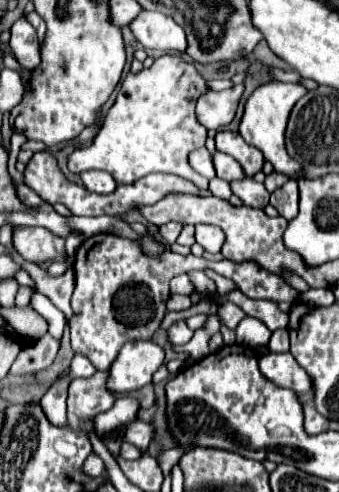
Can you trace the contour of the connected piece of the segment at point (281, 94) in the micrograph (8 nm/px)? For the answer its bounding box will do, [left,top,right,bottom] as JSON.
[240,82,308,180]

